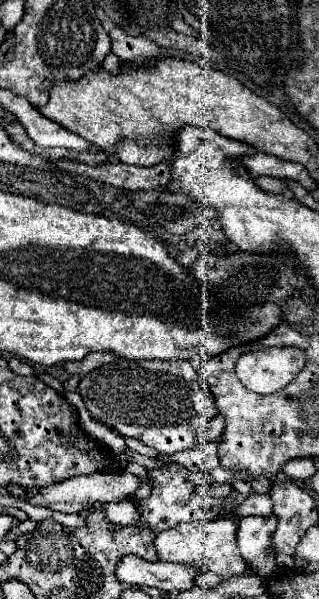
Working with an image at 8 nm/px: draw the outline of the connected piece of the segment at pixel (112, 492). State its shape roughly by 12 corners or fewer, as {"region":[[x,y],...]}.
{"region":[[134,474],[68,478],[32,490],[34,506],[78,514],[120,502],[140,486]]}

